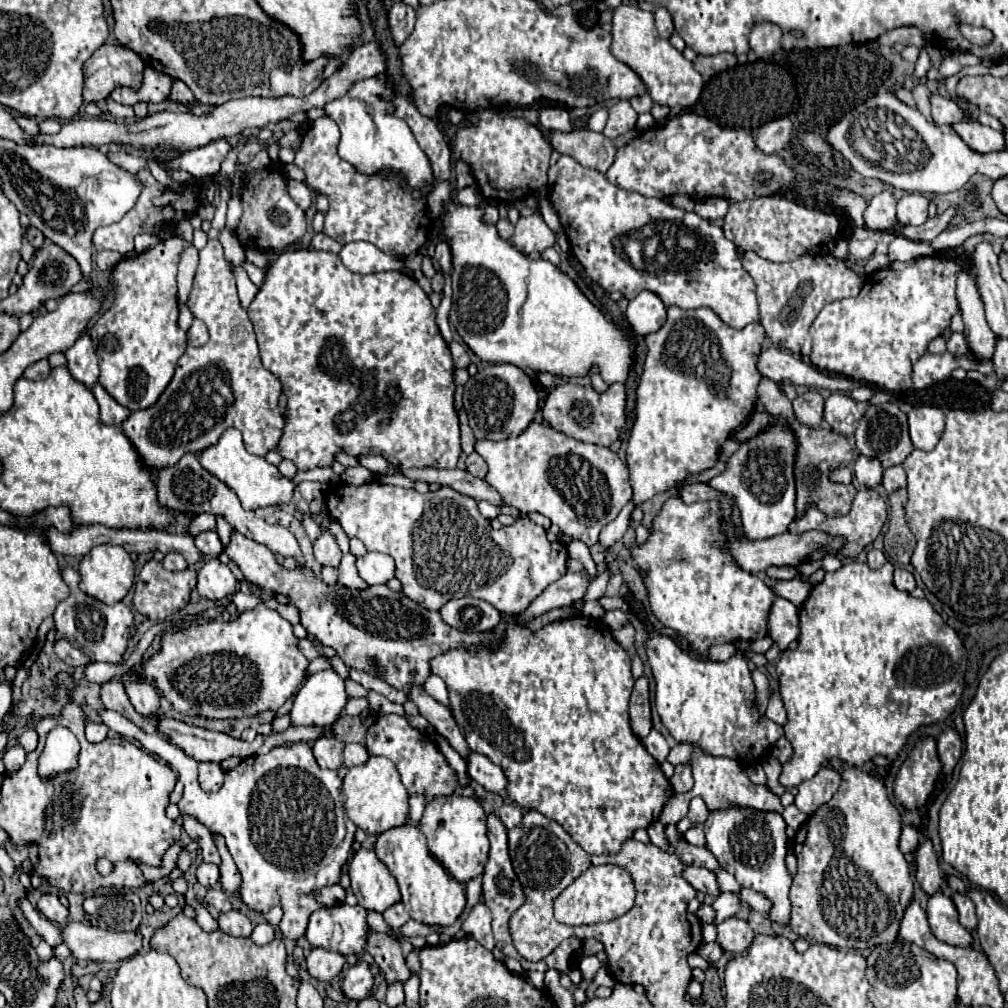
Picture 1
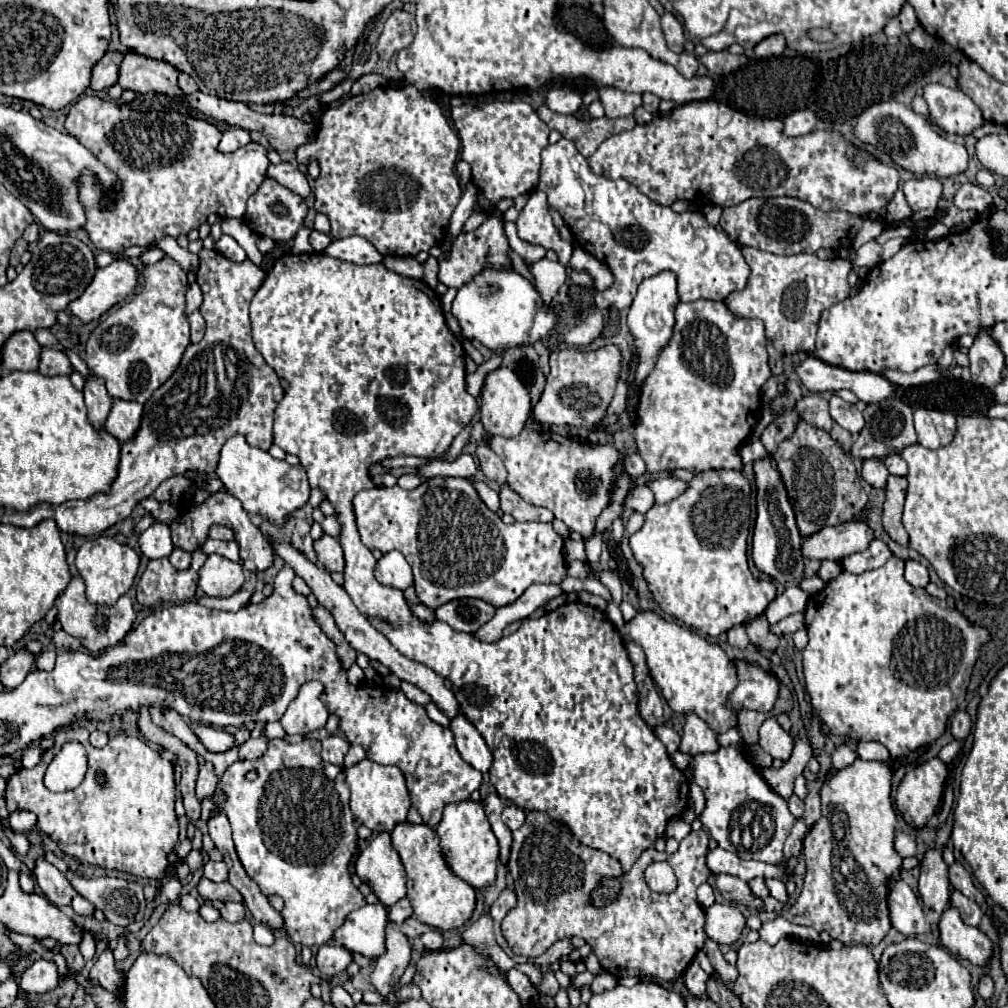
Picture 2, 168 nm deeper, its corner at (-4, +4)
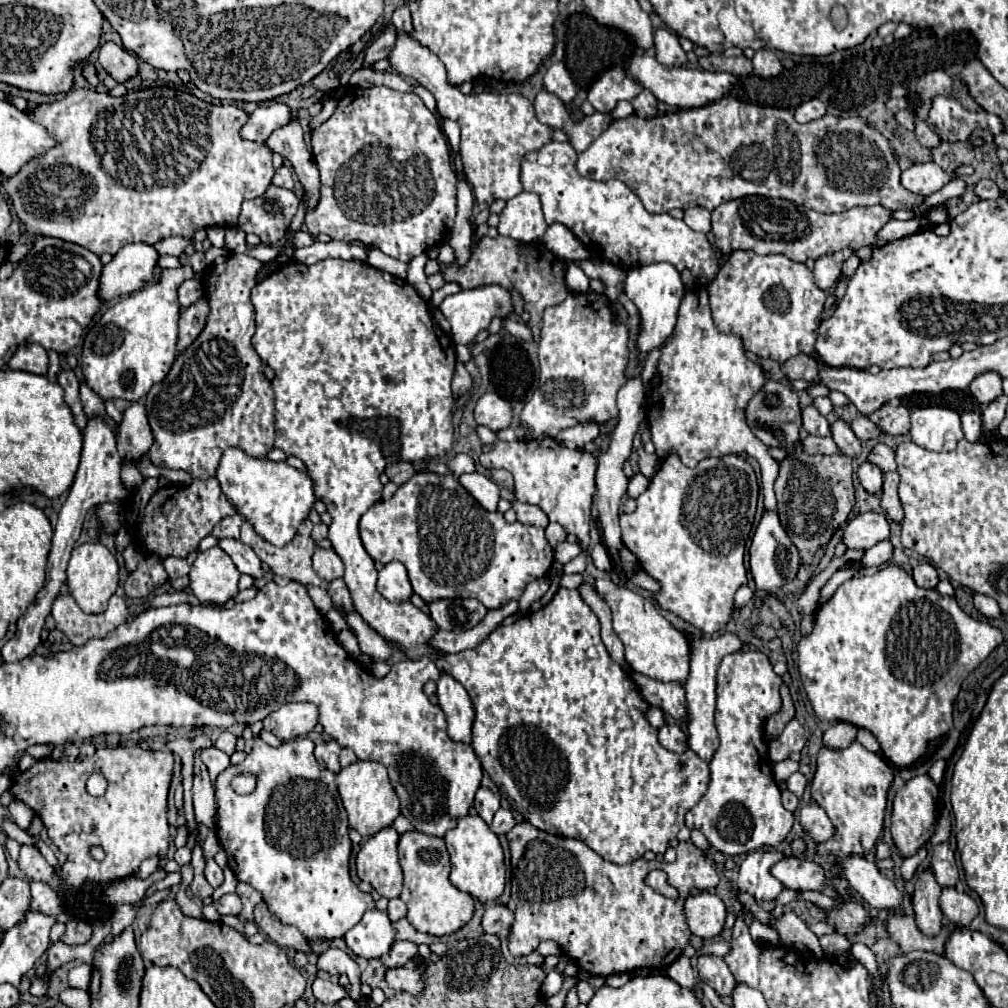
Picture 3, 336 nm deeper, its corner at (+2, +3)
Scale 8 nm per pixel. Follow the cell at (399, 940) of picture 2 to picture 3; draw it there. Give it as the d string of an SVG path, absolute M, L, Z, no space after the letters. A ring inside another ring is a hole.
M394 941L388 955L382 957L382 965L384 969L392 969L392 967L402 967L406 965L410 959L414 959L418 953L416 943L412 941Z

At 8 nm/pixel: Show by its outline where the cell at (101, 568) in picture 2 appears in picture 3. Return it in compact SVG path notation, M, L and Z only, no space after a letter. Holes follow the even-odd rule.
M84 543L74 547L68 563L68 589L84 613L102 613L108 599L118 587L118 561L114 553L102 543Z

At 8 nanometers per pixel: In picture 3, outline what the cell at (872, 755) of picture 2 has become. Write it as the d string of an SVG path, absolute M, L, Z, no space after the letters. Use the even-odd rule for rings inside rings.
M860 729L860 731L858 731L856 741L858 741L858 743L862 743L862 747L866 747L868 751L880 753L880 745L878 745L878 741L876 741L876 739L874 739L874 735L872 735L870 731L866 731L866 729Z

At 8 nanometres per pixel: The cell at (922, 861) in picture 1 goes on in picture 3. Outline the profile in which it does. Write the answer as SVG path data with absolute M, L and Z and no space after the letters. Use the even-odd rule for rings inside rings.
M924 869L916 875L916 889L912 895L912 905L916 913L916 925L924 935L938 935L942 927L942 911L938 905L942 887L936 883L934 873Z

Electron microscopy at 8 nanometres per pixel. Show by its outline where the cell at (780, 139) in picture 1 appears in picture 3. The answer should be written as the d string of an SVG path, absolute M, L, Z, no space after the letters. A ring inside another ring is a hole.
M810 99L810 101L802 103L802 105L794 111L794 119L796 119L798 123L810 123L810 121L814 121L814 119L824 117L824 113L826 113L824 103L818 101L818 99Z

